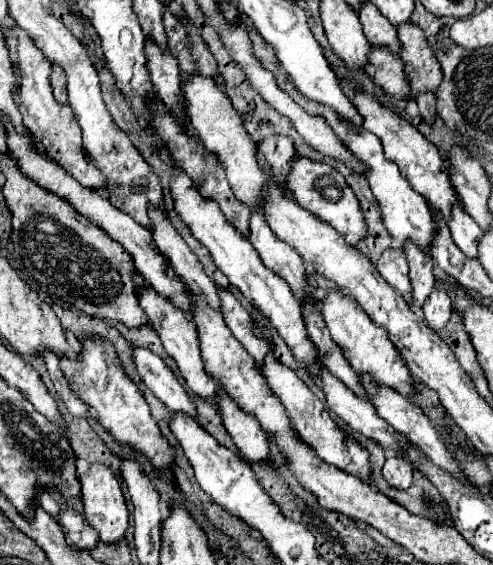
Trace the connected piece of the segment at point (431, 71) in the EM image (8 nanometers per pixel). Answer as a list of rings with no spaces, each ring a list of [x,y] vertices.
[[[412,22],[400,24],[398,38],[402,42],[402,62],[406,64],[406,72],[410,74],[412,90],[416,92],[434,92],[442,84],[442,68],[426,44],[426,38],[418,26]]]

